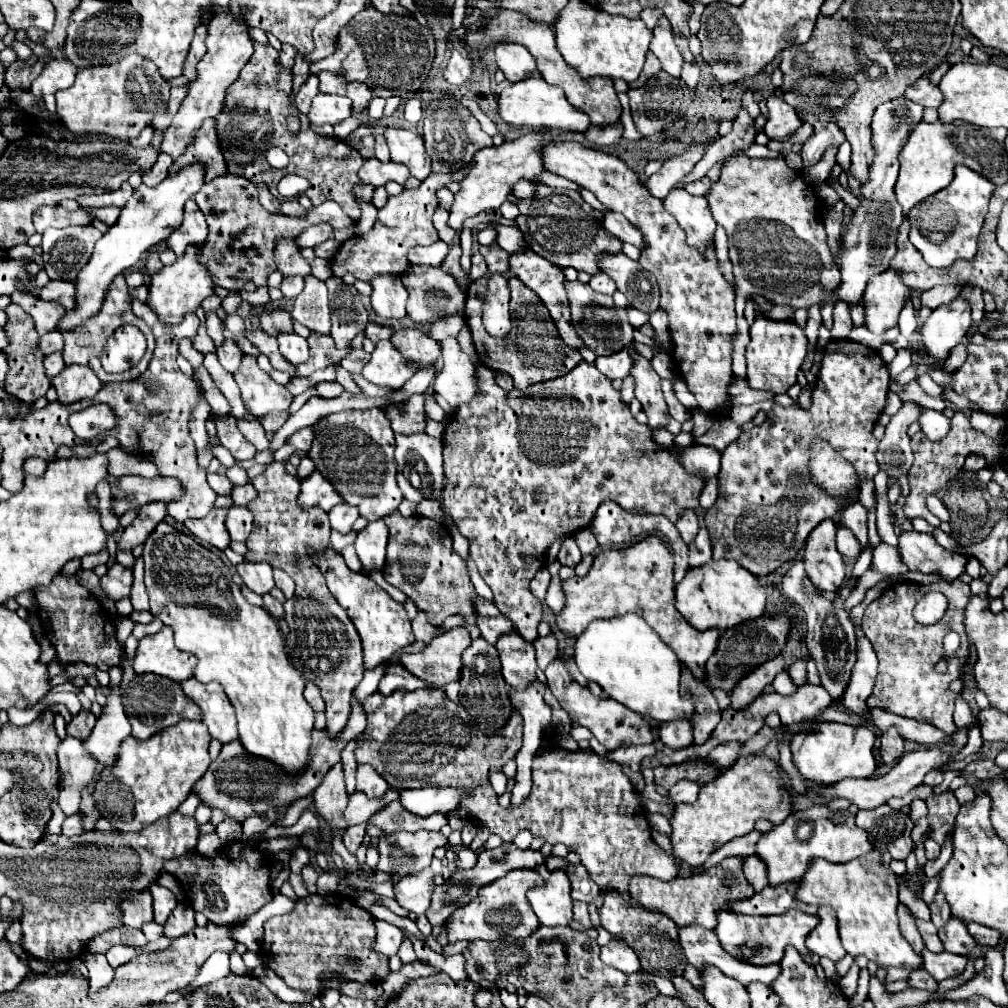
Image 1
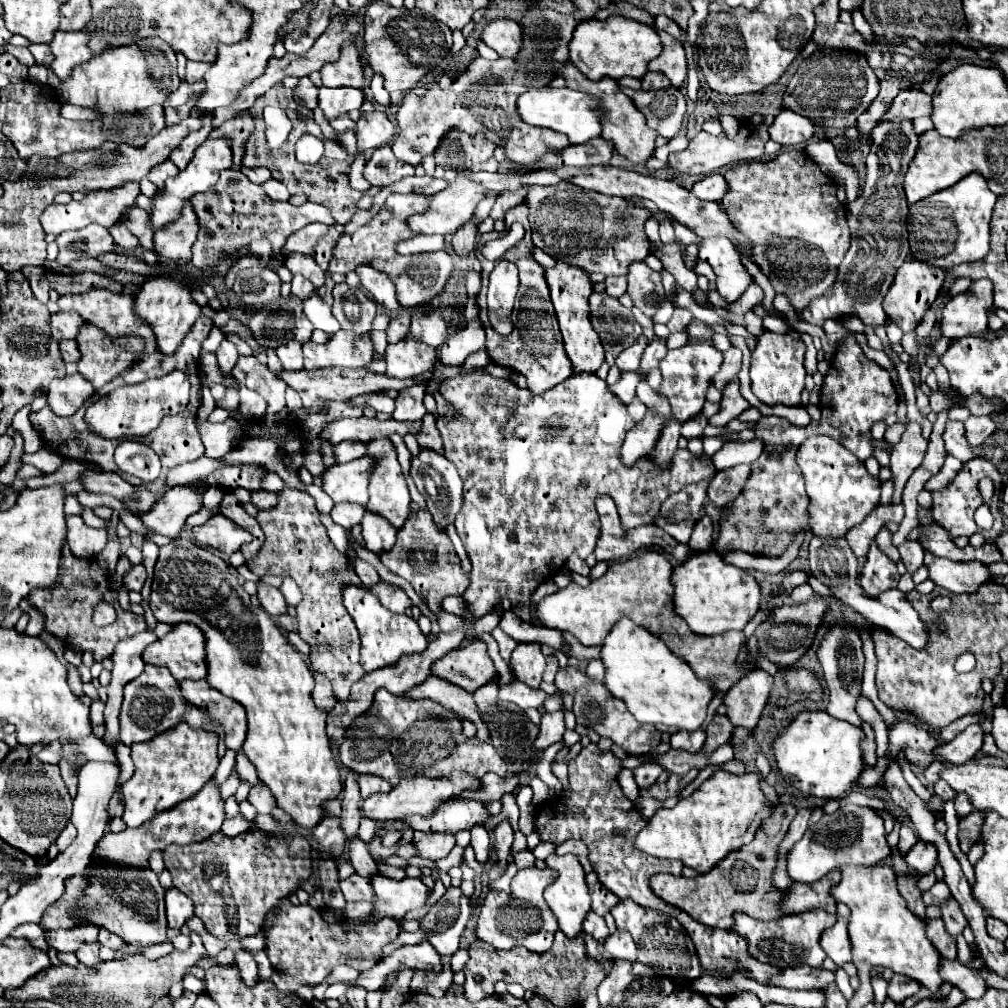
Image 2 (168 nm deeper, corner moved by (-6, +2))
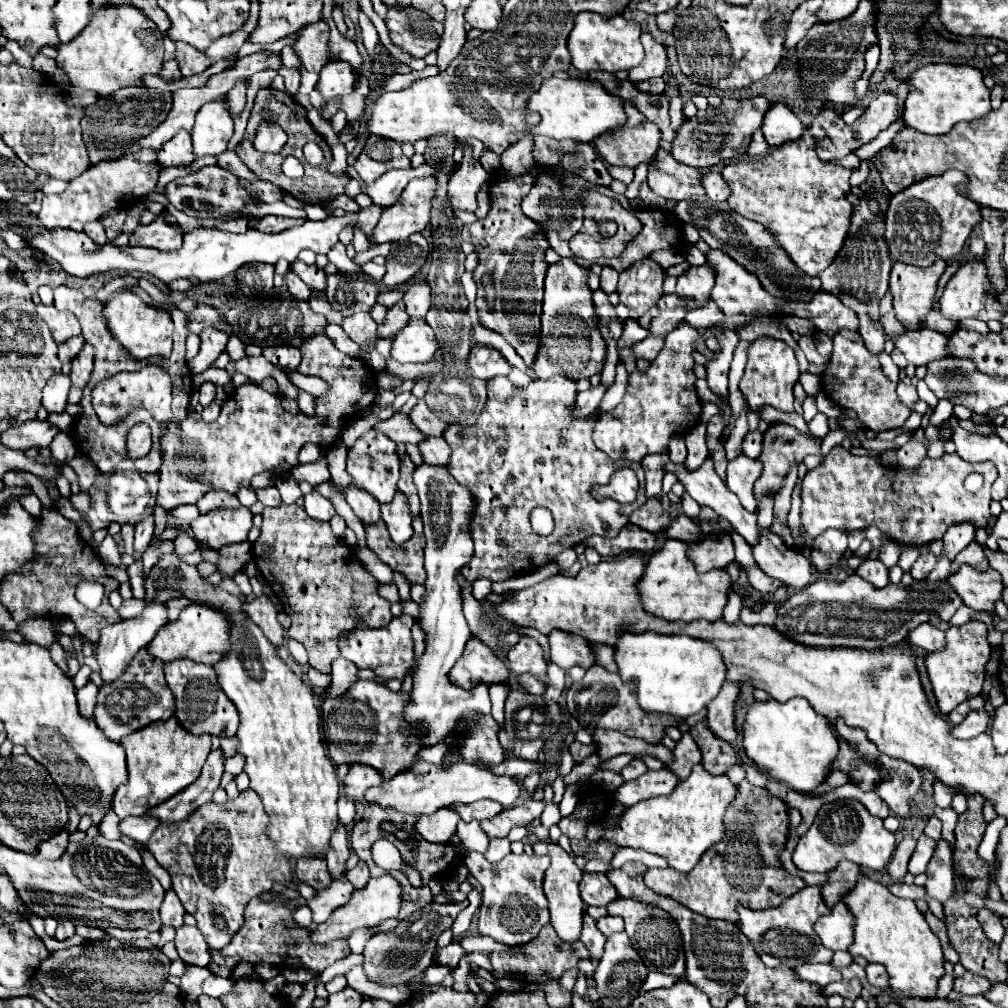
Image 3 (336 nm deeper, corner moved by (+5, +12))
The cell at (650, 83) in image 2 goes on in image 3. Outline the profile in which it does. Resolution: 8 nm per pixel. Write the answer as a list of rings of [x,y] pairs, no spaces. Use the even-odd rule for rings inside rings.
[[[654,78],[654,80],[646,80],[646,82],[638,82],[636,84],[642,92],[652,92],[652,94],[662,94],[664,92],[664,80],[662,78]]]

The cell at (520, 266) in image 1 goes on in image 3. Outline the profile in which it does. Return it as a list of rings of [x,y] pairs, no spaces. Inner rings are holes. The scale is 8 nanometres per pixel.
[[[562,258],[558,264],[550,264],[548,268],[542,302],[540,348],[534,362],[536,376],[542,380],[554,374],[580,380],[602,372],[606,360],[606,342],[598,330],[598,312],[592,302],[592,292],[586,284],[586,274],[588,268],[580,268],[572,258]]]

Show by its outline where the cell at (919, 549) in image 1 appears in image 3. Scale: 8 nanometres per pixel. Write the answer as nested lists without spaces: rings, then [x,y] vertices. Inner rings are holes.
[[[962,566],[956,574],[948,576],[948,584],[956,590],[962,602],[978,612],[994,612],[994,604],[1002,600],[1002,578],[996,570],[976,572],[970,566]]]

